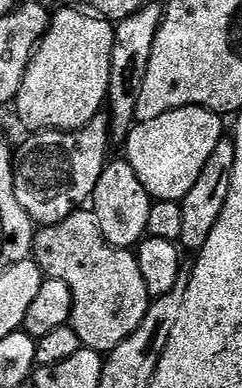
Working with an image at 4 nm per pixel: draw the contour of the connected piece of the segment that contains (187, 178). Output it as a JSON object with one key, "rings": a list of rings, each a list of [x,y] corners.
{"rings":[[[185,106],[172,112],[164,112],[164,116],[156,116],[156,120],[138,122],[124,143],[125,161],[140,176],[140,184],[150,193],[151,199],[160,202],[181,203],[196,180],[200,180],[200,172],[208,164],[208,156],[216,152],[216,144],[224,141],[222,134],[223,115],[215,114],[202,106]]]}

